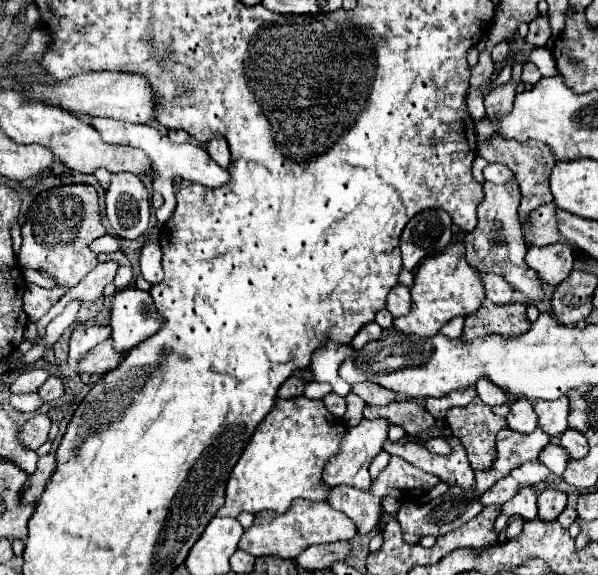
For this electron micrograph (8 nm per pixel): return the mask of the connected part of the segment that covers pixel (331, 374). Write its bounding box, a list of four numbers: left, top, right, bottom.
[311,342,353,396]

